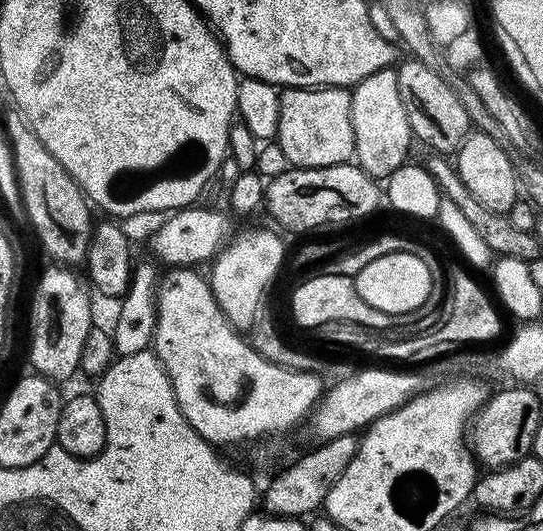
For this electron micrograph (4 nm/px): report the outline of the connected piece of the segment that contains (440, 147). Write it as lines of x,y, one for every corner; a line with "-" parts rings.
412,57
406,59
406,63
396,64
395,70
399,101
403,101
403,110
407,113
407,121
413,130
414,140
418,144
426,143
433,153
456,152
461,140
471,131
468,109
461,104
460,97
456,95
457,91
435,76
422,61

